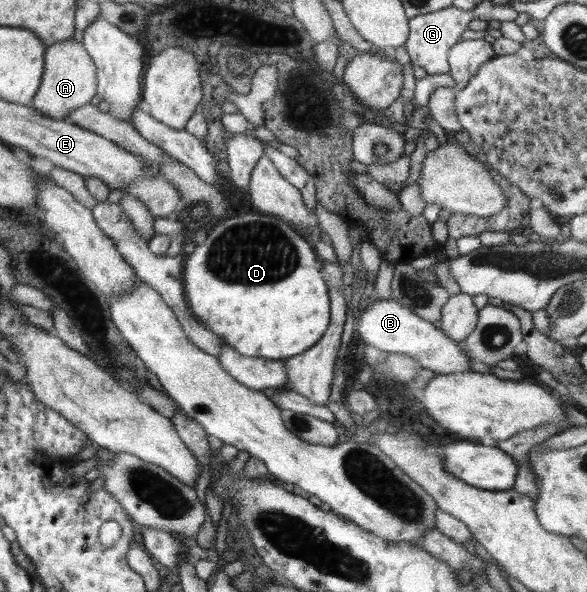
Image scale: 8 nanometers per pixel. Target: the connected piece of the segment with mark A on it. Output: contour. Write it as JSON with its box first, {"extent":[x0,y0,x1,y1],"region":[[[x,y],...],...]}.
{"extent":[32,38,97,120],"region":[[[73,38],[47,47],[44,53],[42,81],[32,99],[34,110],[54,120],[65,120],[69,112],[90,103],[97,95],[95,67],[84,45]]]}

